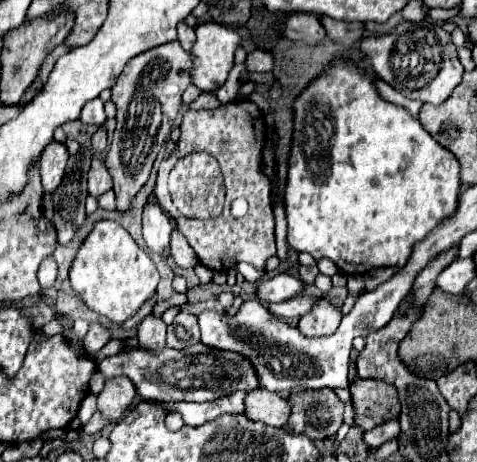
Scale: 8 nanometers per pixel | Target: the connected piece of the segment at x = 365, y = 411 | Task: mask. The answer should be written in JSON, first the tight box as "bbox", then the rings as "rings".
{"bbox":[350,378,400,430],"rings":[[[358,378],[350,384],[350,394],[354,402],[354,422],[362,430],[370,430],[400,414],[398,392],[386,382]]]}

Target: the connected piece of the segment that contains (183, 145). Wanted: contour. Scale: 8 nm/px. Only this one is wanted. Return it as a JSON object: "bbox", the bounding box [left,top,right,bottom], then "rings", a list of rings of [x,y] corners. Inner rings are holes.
{"bbox":[154,100,276,272],"rings":[[[234,100],[228,104],[222,104],[214,110],[188,110],[180,124],[182,136],[174,148],[174,156],[164,160],[158,172],[158,182],[154,186],[154,196],[158,198],[160,206],[166,208],[174,220],[178,220],[180,232],[186,236],[188,244],[196,250],[200,262],[208,266],[214,272],[228,272],[238,262],[248,262],[256,268],[264,268],[266,260],[276,254],[274,244],[274,214],[272,214],[272,200],[270,200],[270,180],[262,174],[260,156],[266,142],[266,122],[260,114],[258,106],[250,100]],[[198,150],[210,150],[212,156],[220,162],[222,174],[226,178],[226,206],[220,218],[216,220],[194,220],[182,216],[176,206],[172,204],[172,198],[168,194],[168,174],[178,158],[184,158]],[[234,198],[246,198],[250,204],[250,210],[246,218],[236,220],[230,214],[230,204]]]}

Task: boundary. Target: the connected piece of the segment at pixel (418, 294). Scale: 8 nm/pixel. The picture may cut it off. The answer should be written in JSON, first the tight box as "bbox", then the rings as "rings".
{"bbox":[412,246,458,306],"rings":[[[452,246],[452,250],[446,250],[444,254],[436,256],[416,278],[414,286],[412,286],[412,294],[414,294],[414,302],[416,306],[422,306],[422,302],[428,300],[428,296],[432,294],[434,286],[436,286],[436,276],[450,266],[450,262],[458,256],[458,246]]]}

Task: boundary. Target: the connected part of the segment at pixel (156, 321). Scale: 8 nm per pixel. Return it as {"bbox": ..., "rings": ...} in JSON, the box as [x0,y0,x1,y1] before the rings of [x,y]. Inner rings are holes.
{"bbox":[138,314,166,354],"rings":[[[148,314],[140,324],[138,324],[138,342],[142,348],[152,350],[158,354],[162,348],[166,348],[166,324],[160,316]]]}

